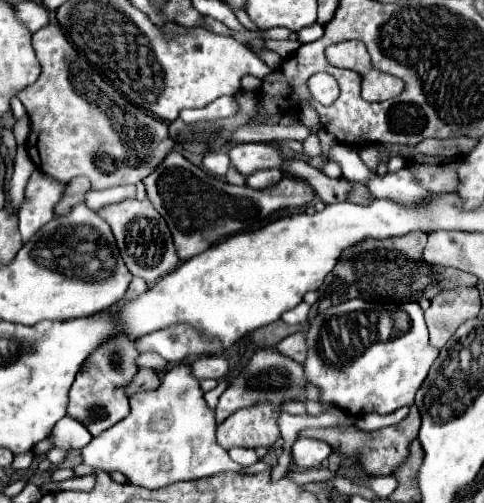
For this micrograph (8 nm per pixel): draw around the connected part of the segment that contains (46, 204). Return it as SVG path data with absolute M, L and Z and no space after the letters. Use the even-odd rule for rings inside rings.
M33 171L31 179L27 183L27 189L25 189L25 201L17 213L23 245L45 223L49 223L53 219L53 207L55 207L57 199L61 199L63 189L65 189L65 185L57 183L55 179L49 179L41 171Z

